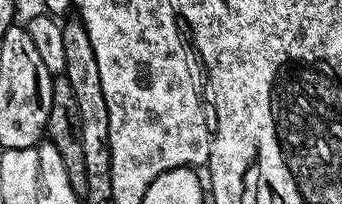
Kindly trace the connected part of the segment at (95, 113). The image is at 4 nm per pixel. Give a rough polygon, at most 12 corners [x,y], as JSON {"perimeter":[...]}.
{"perimeter":[[81,19],[62,24],[88,182],[112,172],[108,102]]}

